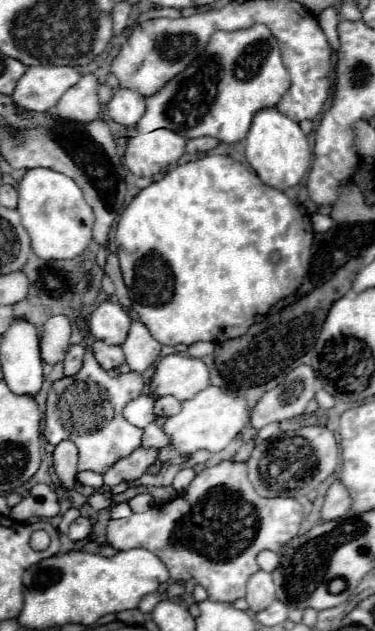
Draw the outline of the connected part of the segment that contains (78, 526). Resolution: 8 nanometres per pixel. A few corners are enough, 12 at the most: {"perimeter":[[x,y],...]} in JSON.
{"perimeter":[[79,517],[71,523],[69,539],[81,541],[91,535],[91,521]]}

